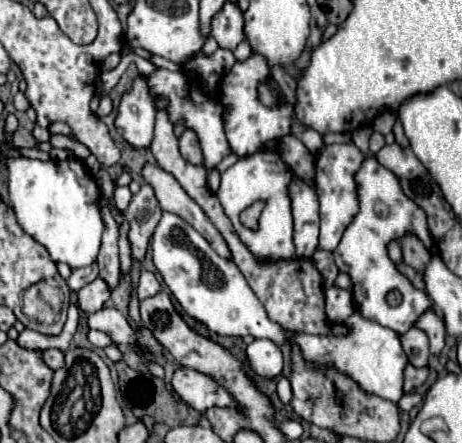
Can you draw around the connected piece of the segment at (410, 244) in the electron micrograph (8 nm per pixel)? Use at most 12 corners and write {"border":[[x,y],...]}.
{"border":[[407,234],[399,240],[403,262],[423,272],[431,252]]}

